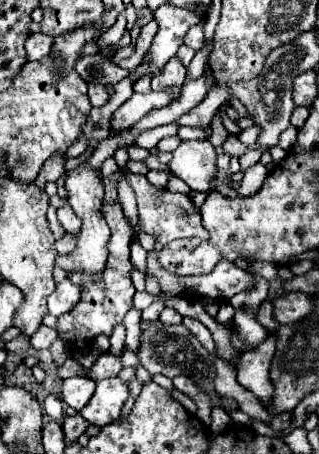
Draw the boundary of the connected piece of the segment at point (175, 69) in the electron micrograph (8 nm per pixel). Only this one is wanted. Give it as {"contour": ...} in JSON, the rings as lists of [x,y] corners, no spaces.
{"contour":[[[174,56],[174,58],[170,58],[170,64],[166,64],[166,68],[162,68],[162,72],[152,78],[152,88],[154,88],[154,90],[158,90],[158,88],[168,88],[168,90],[172,92],[172,96],[178,98],[176,88],[182,86],[184,78],[186,78],[186,68],[184,68],[184,64],[180,62],[180,58]]]}

